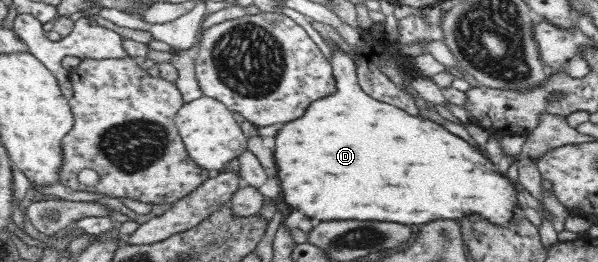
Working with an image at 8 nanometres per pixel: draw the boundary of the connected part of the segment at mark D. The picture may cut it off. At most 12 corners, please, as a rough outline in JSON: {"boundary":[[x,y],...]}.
{"boundary":[[337,93],[284,124],[285,201],[311,219],[509,228],[522,187],[467,140]]}

